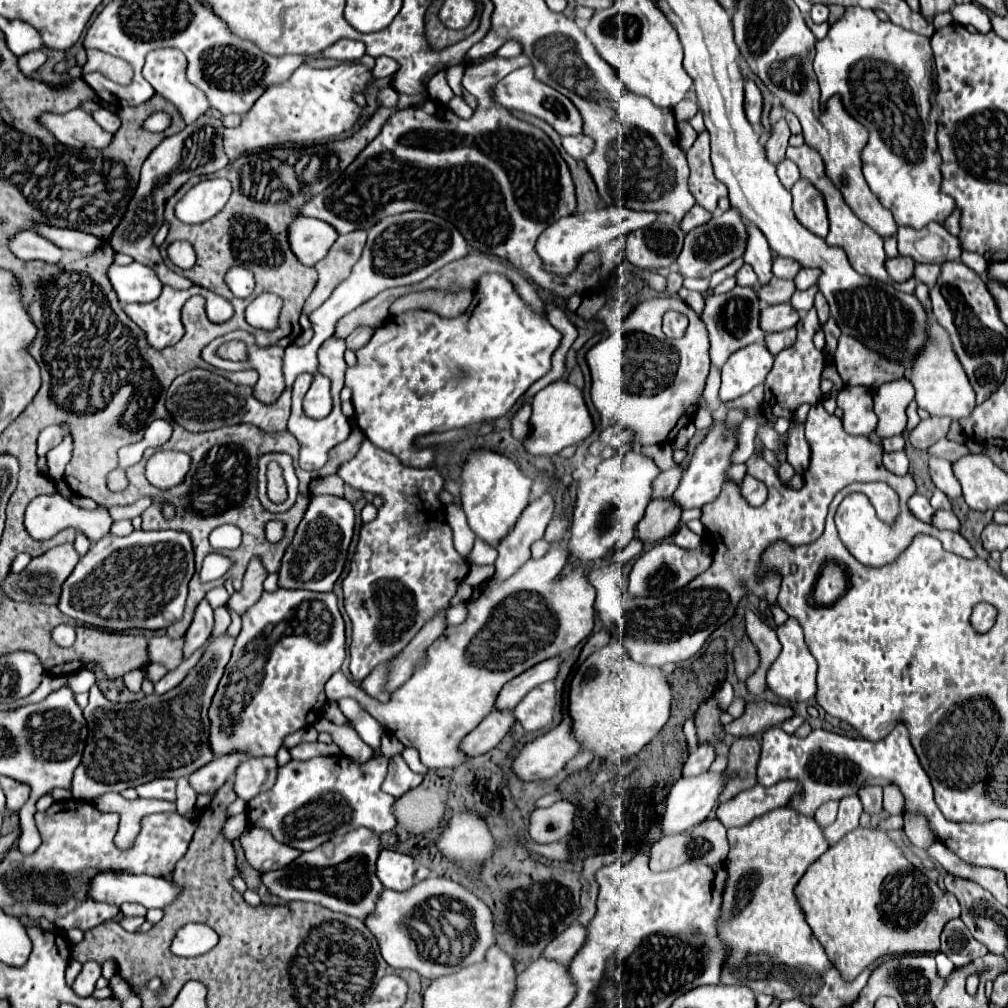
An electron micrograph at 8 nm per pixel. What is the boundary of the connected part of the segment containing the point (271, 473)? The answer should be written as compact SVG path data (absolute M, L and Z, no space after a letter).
M270 462L266 476L268 476L268 498L276 504L284 502L288 496L286 496L286 484L282 478L282 468L276 462Z

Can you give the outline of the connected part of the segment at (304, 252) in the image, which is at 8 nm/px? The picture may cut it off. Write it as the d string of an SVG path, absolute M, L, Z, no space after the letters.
M296 218L288 226L290 250L306 266L312 266L318 260L322 260L336 238L338 238L336 230L332 230L332 226L320 220Z

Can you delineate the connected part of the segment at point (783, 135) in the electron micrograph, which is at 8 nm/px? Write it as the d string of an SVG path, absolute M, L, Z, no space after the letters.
M784 118L774 126L774 132L772 136L768 138L768 142L764 144L764 150L766 150L766 158L772 162L772 164L780 164L784 160L784 152L788 148L788 138L790 138L790 130L784 122Z

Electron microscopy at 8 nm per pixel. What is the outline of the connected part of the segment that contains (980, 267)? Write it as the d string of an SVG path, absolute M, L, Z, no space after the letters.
M963 251L961 260L966 266L974 270L978 275L983 276L986 273L988 263L977 253Z

